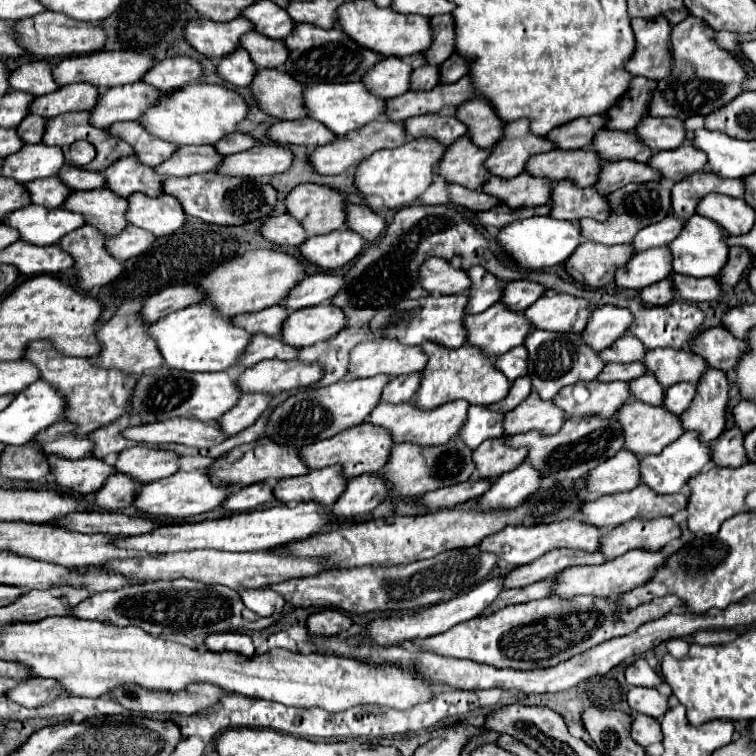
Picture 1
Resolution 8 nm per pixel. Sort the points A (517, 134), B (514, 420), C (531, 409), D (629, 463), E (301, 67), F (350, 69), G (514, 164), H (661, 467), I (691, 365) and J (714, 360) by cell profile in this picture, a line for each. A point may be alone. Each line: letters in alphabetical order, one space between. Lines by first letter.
A G
B C
D
E F
H
I
J

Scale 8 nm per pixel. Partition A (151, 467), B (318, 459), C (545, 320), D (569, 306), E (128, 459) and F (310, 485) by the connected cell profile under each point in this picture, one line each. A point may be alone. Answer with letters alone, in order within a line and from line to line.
A E
B
C D
F

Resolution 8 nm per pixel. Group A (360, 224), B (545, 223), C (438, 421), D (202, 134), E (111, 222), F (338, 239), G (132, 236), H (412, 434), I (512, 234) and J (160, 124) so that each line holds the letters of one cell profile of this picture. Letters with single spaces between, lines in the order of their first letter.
A
B I
C H
D J
E
F
G

